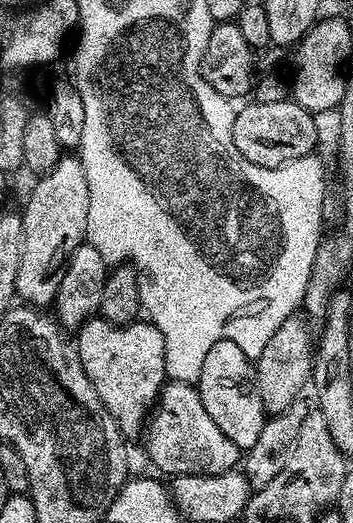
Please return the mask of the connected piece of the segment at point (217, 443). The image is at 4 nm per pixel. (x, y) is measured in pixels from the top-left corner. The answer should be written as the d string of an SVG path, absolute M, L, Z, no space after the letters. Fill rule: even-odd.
M171 380L163 385L163 391L149 416L145 428L147 436L147 456L166 474L197 474L198 476L219 476L223 472L232 471L240 463L241 450L225 434L221 434L217 422L209 418L209 410L205 410L205 402L201 402L201 394L195 384L186 384L180 380Z

